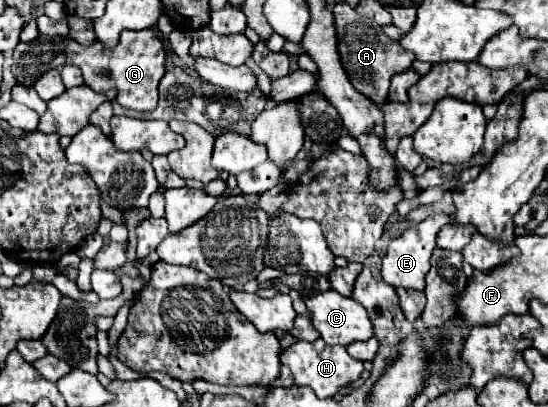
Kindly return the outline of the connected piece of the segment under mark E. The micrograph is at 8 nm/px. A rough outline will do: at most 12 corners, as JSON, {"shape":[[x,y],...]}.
{"shape":[[435,213],[393,239],[383,279],[425,289],[435,237],[451,223]]}

